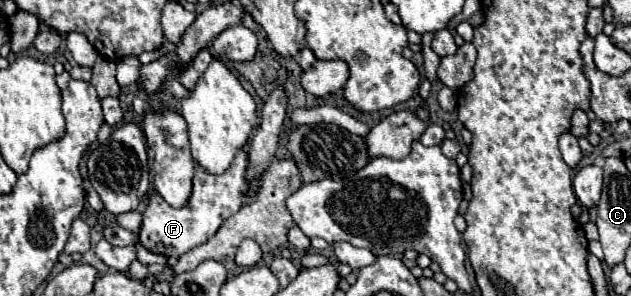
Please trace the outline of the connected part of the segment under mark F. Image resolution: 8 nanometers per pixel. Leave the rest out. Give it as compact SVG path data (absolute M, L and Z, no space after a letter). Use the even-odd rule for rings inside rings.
M241 149L229 173L223 173L217 177L205 173L203 169L195 169L193 195L189 203L181 209L167 205L163 197L155 193L149 201L149 207L143 213L139 243L153 253L161 253L165 257L181 257L189 249L209 241L225 219L229 219L233 213L237 213L243 205L251 201L251 197L241 197L241 189L245 189L245 157L247 157L247 149Z

